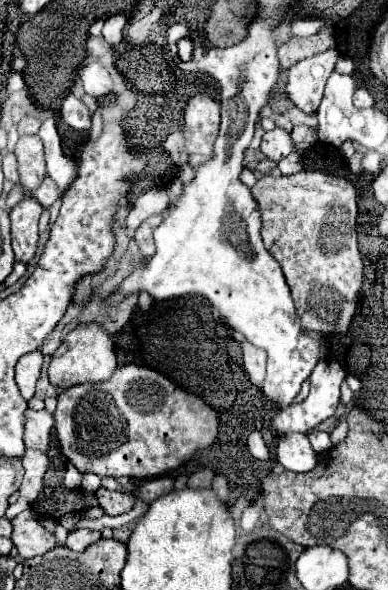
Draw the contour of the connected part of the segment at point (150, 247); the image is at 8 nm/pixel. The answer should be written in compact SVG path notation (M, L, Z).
M159 214L159 216L151 216L151 218L143 220L143 222L141 222L141 226L137 228L137 232L135 232L135 242L137 242L137 246L139 246L139 250L141 250L141 256L143 256L143 258L149 258L149 256L153 256L153 254L155 254L153 228L155 228L155 226L159 226L161 222L163 222L163 216Z

